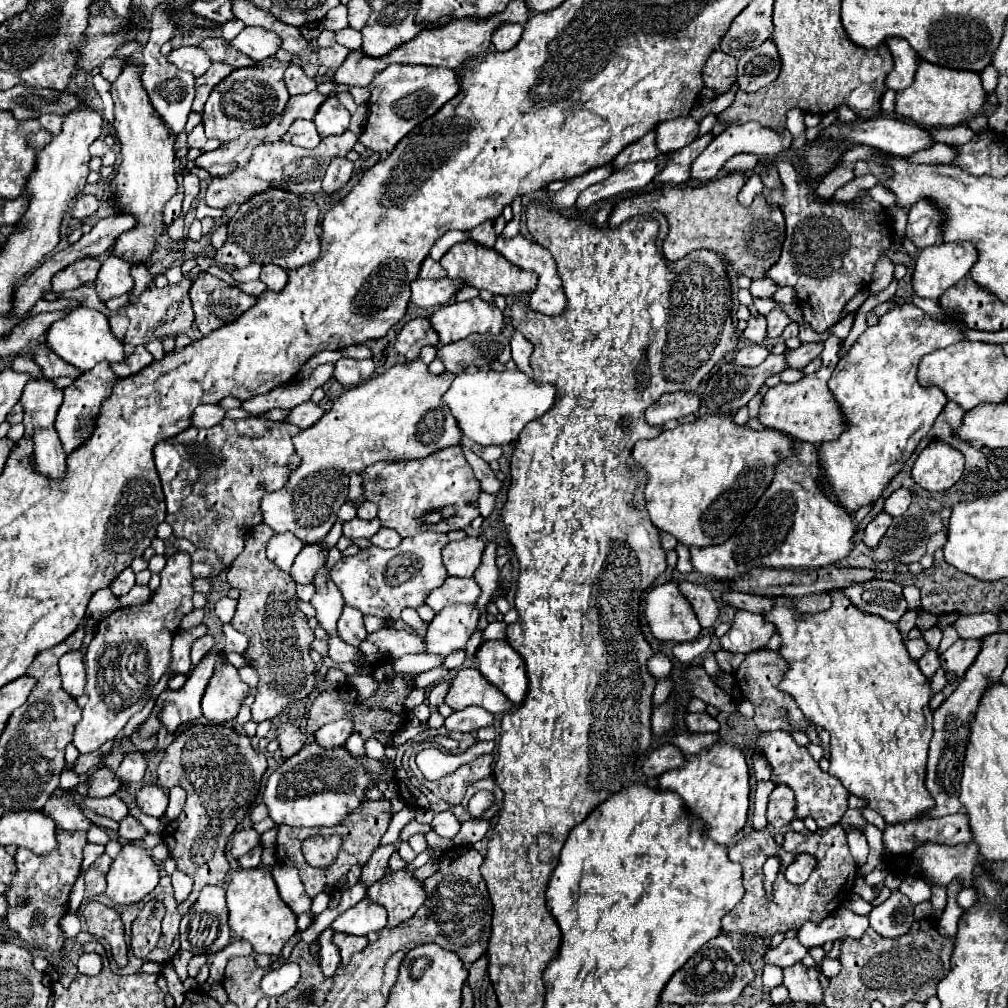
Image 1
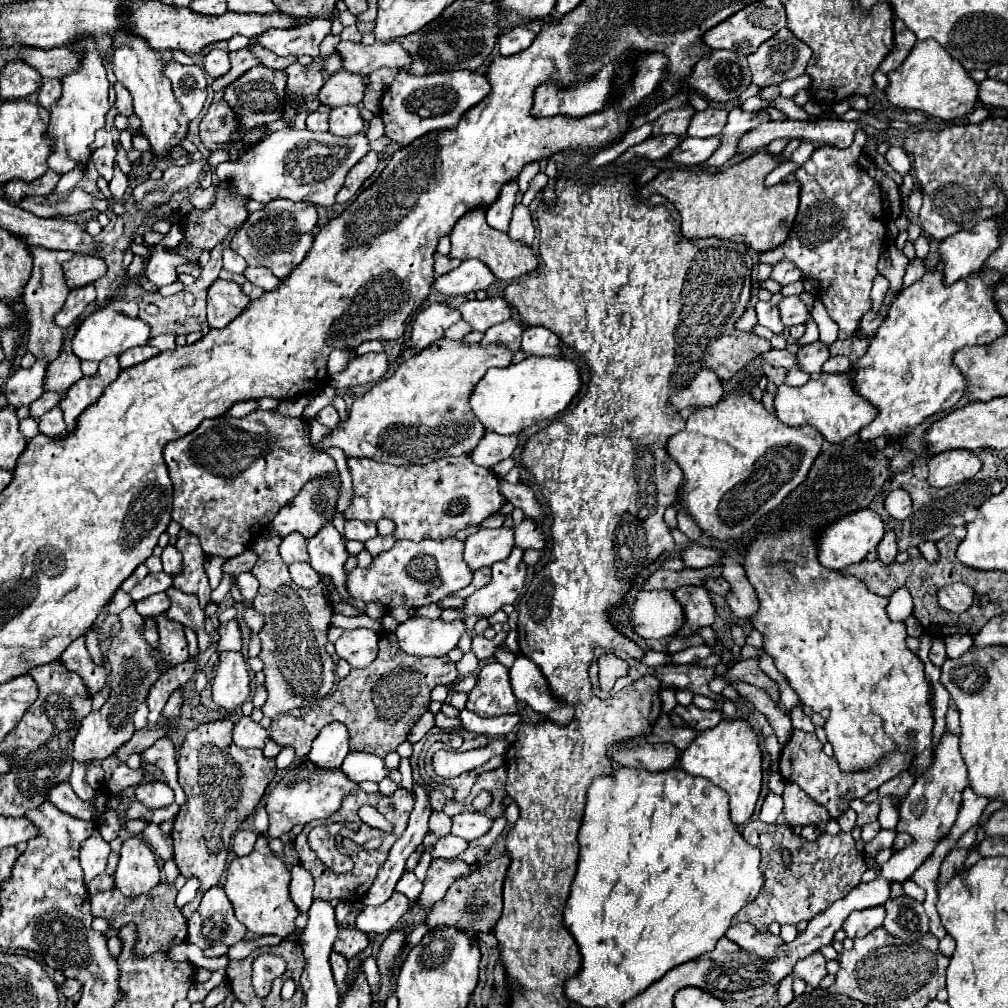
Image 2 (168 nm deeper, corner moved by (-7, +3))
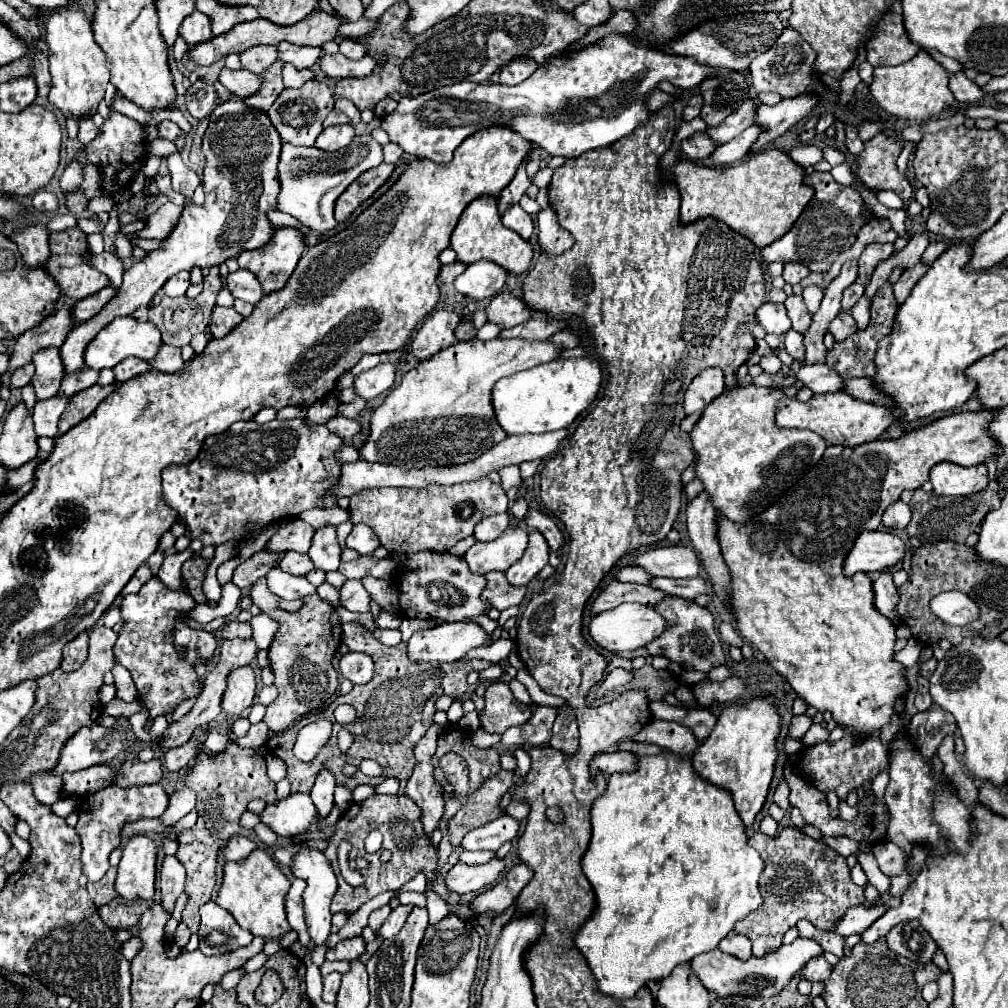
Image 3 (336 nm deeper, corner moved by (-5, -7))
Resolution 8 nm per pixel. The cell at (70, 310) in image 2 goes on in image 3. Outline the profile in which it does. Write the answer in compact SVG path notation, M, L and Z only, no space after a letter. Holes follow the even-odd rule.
M105 287L105 289L101 289L97 295L91 295L91 297L87 297L87 299L81 299L81 301L73 301L71 305L73 305L73 319L77 321L77 323L83 323L83 321L87 321L87 319L91 319L93 315L97 315L113 297L115 297L115 293L117 293L117 289L113 289L113 287Z

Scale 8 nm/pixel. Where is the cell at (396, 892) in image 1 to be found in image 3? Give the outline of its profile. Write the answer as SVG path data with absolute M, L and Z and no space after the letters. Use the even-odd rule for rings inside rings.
M491 859L485 865L465 865L463 861L459 861L455 867L451 867L451 871L447 873L447 887L457 891L457 893L475 893L481 891L483 887L491 885L493 881L497 881L497 877L503 873L505 863L503 859Z

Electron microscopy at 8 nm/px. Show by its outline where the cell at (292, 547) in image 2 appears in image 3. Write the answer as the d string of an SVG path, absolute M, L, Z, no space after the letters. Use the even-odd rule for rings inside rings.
M289 551L285 557L283 557L283 563L279 563L279 567L291 575L297 575L297 577L305 577L311 569L313 569L313 563L307 555L303 553L295 553L295 551Z

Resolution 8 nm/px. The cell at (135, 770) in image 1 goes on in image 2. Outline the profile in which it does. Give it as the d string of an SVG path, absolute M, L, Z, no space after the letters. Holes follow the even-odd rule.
M157 739L149 749L139 753L141 759L149 765L157 765L165 777L167 777L167 785L173 787L175 802L177 805L183 805L187 801L185 791L181 789L181 785L177 783L177 761L175 761L175 747L169 739Z

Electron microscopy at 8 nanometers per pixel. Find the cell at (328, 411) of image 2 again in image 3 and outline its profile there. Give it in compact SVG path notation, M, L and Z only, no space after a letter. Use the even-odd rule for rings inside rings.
M343 415L331 419L331 423L327 423L327 429L339 437L353 437L353 435L359 435L361 433L361 425L359 421L353 421L353 419L347 419Z

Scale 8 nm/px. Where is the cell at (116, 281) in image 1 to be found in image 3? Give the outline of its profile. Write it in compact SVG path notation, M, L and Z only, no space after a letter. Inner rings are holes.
M179 273L179 275L173 275L167 285L163 285L163 291L169 295L169 297L179 297L179 295L185 295L187 287L191 285L189 281L189 273Z

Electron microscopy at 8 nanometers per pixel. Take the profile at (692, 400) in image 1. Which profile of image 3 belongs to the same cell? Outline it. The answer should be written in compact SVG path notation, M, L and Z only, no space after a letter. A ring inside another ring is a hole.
M705 369L699 373L687 393L685 393L685 411L687 415L695 411L703 411L715 397L719 397L725 391L725 377L719 369Z

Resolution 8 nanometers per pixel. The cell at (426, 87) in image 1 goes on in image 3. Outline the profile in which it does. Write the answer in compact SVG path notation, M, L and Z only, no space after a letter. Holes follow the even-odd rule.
M607 35L605 41L597 41L587 45L575 53L567 55L551 55L545 63L537 67L537 71L519 85L501 85L501 83L457 83L451 87L435 89L423 93L415 99L399 101L399 107L393 115L387 115L381 127L387 131L393 143L397 143L405 153L415 155L419 159L431 159L435 163L447 163L453 157L453 151L473 133L489 129L489 127L509 127L517 131L523 139L533 145L545 149L549 155L561 155L565 159L577 159L585 151L611 145L621 137L633 133L635 127L647 123L649 109L643 103L645 93L657 87L659 81L669 81L679 89L695 89L705 79L715 77L715 69L709 65L697 63L693 57L671 55L637 41L629 41L627 35Z

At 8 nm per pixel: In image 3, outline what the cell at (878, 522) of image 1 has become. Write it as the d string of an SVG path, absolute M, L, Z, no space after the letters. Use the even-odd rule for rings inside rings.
M881 573L879 579L873 583L875 589L875 607L881 615L885 615L887 619L895 621L895 607L899 603L899 595L897 589L893 585L891 573Z

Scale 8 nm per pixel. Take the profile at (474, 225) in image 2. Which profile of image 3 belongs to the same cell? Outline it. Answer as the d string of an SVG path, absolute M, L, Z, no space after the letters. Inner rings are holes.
M489 195L473 199L469 203L469 207L463 211L463 215L451 235L451 249L457 253L457 259L467 265L471 265L479 259L487 259L501 267L507 267L507 271L511 275L523 275L529 269L529 263L533 257L531 243L501 223L497 199L489 197Z

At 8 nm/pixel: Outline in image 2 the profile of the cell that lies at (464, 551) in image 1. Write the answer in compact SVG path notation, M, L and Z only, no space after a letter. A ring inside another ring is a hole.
M485 529L465 539L465 563L471 571L481 567L491 567L493 563L505 559L513 549L513 529Z

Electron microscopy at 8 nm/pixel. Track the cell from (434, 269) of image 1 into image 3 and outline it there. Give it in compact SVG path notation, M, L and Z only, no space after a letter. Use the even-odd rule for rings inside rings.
M455 261L455 263L451 263L451 265L443 265L443 267L441 267L441 273L439 273L439 281L445 283L445 285L449 285L449 283L453 283L465 269L467 269L467 265L461 263L461 261Z

